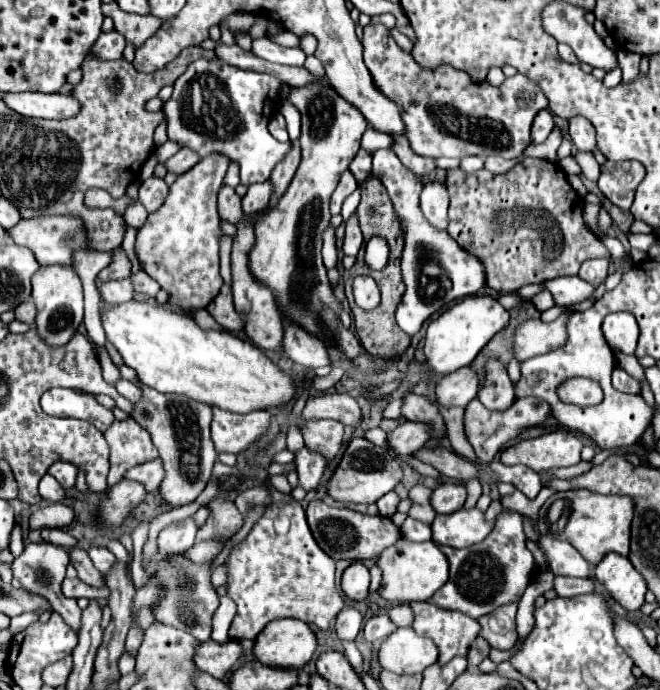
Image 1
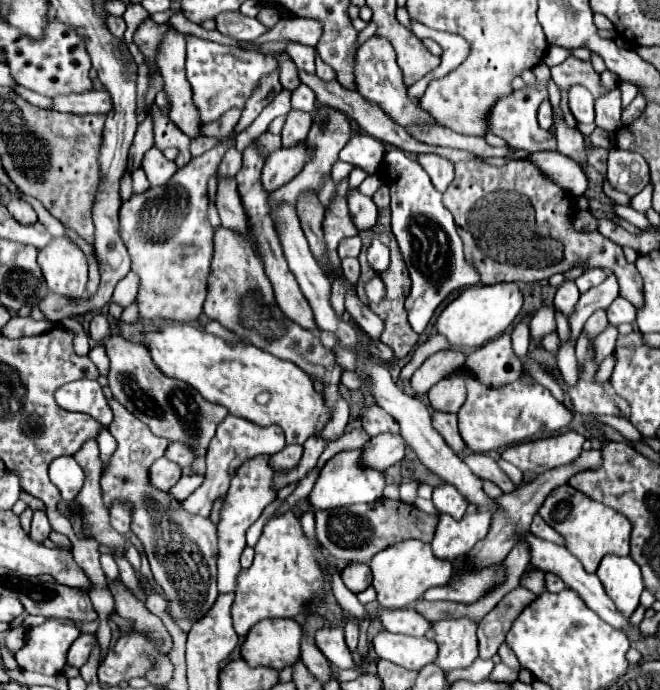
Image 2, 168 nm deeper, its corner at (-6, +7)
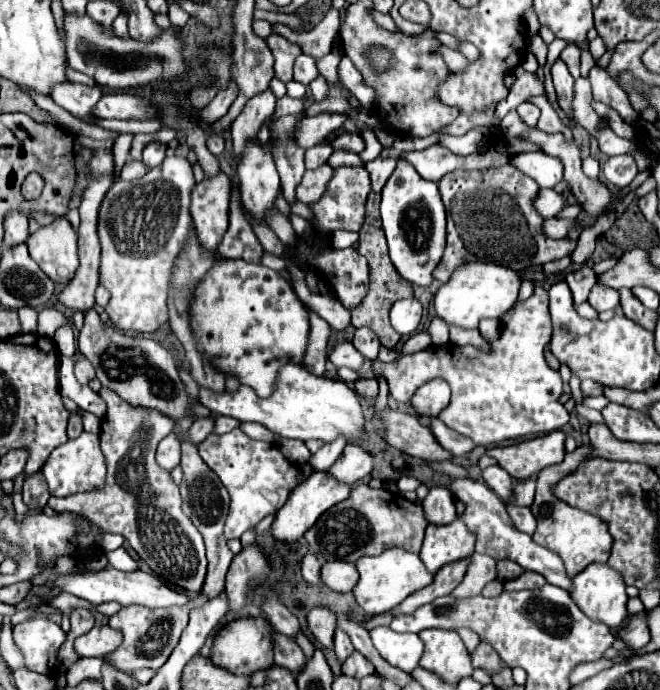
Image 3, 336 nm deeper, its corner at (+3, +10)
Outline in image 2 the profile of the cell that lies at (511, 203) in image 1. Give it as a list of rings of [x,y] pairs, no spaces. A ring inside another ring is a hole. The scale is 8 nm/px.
[[[460,161],[456,163],[454,181],[444,191],[444,205],[454,215],[458,235],[464,241],[464,257],[478,269],[482,285],[496,285],[500,281],[542,281],[552,277],[554,273],[564,273],[576,265],[584,265],[586,269],[602,267],[610,269],[616,275],[620,283],[620,295],[624,299],[628,299],[638,309],[644,305],[642,277],[638,269],[624,259],[622,247],[600,233],[574,231],[572,195],[552,183],[536,165],[528,161],[512,161],[504,167],[494,167],[482,161]]]

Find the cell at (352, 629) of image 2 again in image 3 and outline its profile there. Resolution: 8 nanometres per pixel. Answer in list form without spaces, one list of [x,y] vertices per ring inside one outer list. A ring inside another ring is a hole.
[[[337,630],[335,632],[335,654],[337,654],[337,658],[341,660],[341,662],[345,662],[345,658],[347,656],[351,656],[353,654],[353,644],[351,644],[351,638],[343,632],[343,630]]]

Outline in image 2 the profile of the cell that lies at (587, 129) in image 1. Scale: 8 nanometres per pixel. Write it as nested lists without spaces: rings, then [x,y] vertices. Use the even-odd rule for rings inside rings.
[[[574,85],[568,89],[570,111],[580,123],[594,123],[594,97],[582,85]]]

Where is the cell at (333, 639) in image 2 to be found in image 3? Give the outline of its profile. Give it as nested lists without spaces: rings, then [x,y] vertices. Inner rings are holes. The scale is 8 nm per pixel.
[[[313,608],[307,614],[307,624],[309,630],[315,638],[315,644],[321,648],[331,648],[333,646],[333,632],[335,632],[335,616],[331,616],[331,610],[327,608]]]

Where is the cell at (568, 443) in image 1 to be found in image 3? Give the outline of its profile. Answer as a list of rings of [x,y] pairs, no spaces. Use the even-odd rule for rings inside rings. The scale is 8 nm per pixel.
[[[555,430],[533,440],[517,442],[511,446],[497,446],[487,450],[497,464],[507,470],[515,480],[527,480],[537,476],[543,468],[561,464],[565,458],[565,432]]]

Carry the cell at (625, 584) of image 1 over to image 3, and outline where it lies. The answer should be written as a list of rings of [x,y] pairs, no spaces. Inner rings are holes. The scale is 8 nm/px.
[[[595,562],[589,564],[583,572],[579,572],[575,578],[575,592],[571,592],[571,598],[575,600],[575,604],[587,614],[593,616],[593,620],[599,620],[603,624],[607,624],[609,628],[617,628],[625,616],[629,616],[627,612],[627,592],[625,592],[625,580],[623,576],[613,570],[609,564],[605,562]]]

